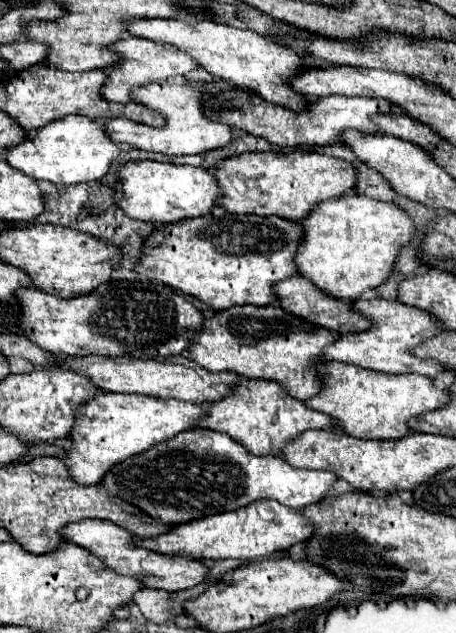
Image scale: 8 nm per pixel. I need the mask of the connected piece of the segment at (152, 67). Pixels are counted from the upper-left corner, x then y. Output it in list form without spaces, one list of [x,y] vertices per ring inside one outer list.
[[[123,36],[119,42],[115,42],[115,52],[119,52],[125,60],[111,68],[107,86],[103,86],[103,96],[107,96],[111,102],[131,102],[131,90],[137,86],[145,86],[157,80],[169,80],[175,76],[187,76],[191,70],[199,68],[199,64],[183,50],[171,44],[157,44],[149,42],[145,38],[137,36]]]

